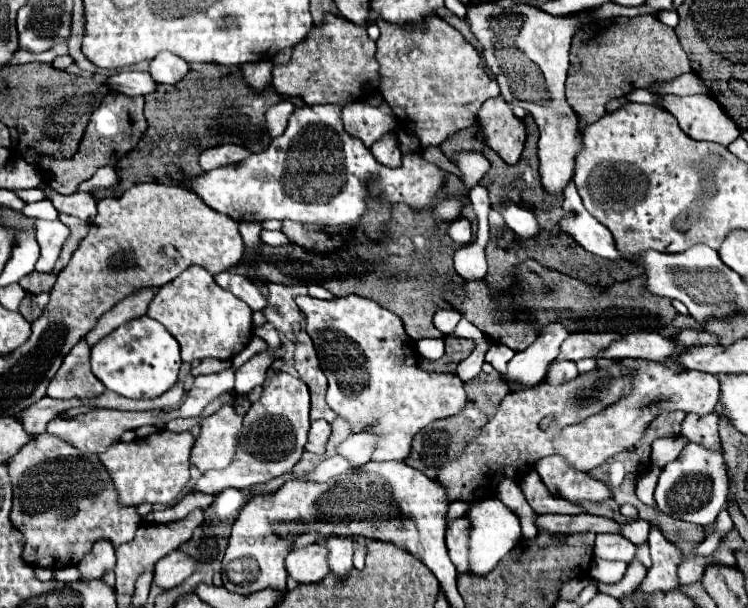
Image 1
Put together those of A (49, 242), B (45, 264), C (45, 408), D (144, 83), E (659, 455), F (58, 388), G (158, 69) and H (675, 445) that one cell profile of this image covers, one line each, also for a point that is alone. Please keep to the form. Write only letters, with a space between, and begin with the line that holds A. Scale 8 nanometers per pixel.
A B
C
D
E H
F
G

